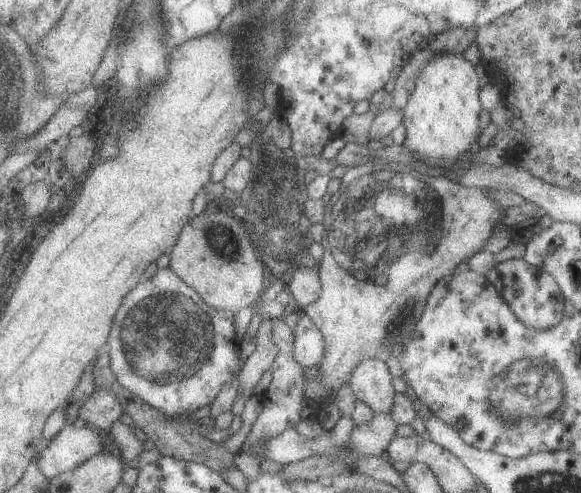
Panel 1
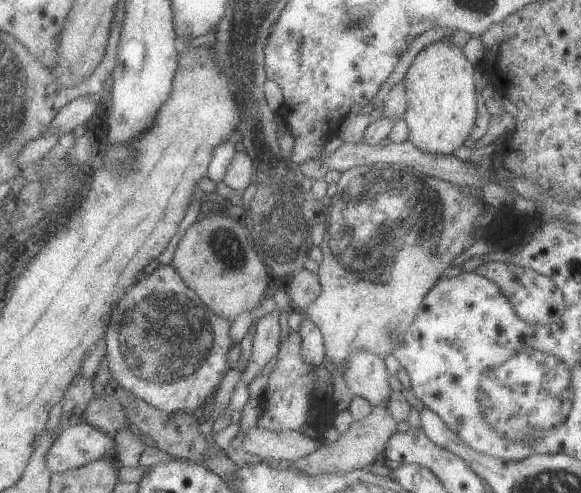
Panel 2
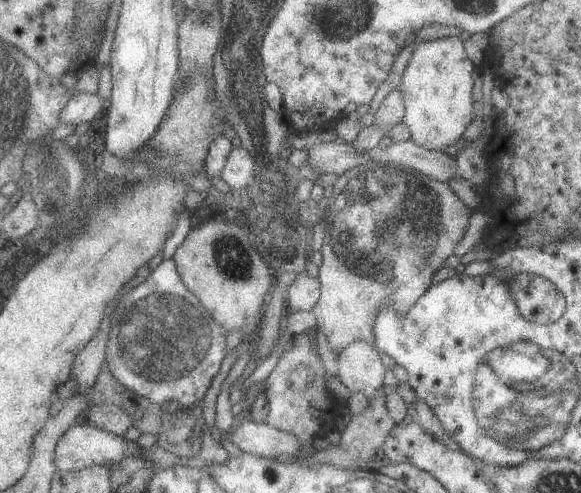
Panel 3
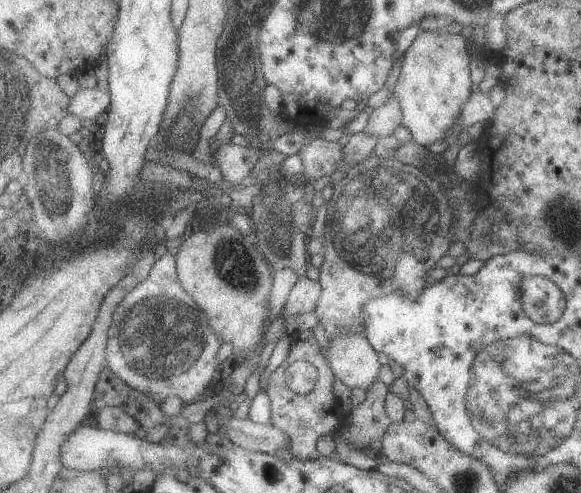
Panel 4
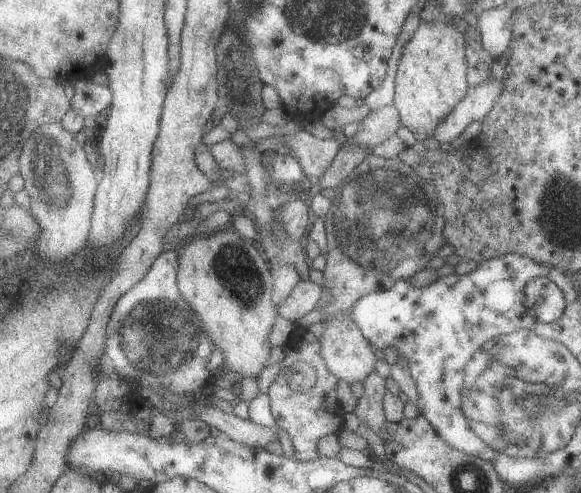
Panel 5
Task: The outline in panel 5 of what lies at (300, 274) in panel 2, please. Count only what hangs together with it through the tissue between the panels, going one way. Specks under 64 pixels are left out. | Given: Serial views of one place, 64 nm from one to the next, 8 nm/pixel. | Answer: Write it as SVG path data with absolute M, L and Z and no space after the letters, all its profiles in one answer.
M309 279L302 280L295 287L291 296L287 298L285 304L278 307L280 316L295 325L299 318L303 318L303 316L307 316L309 312L315 310L323 292L323 286L319 286L319 284L315 284Z

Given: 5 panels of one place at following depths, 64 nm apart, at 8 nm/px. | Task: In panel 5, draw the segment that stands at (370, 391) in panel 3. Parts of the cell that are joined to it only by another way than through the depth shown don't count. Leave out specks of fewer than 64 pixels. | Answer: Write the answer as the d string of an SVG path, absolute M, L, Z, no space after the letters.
M337 314L329 324L324 325L324 333L320 337L322 356L327 367L343 381L350 385L364 382L375 371L377 356L371 348L371 342L363 334L361 327L345 314Z

